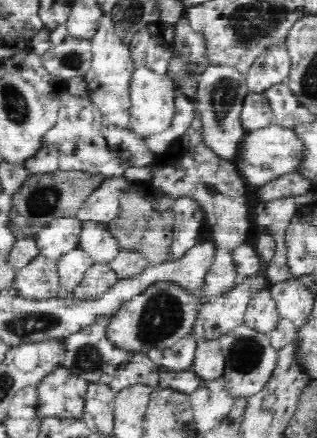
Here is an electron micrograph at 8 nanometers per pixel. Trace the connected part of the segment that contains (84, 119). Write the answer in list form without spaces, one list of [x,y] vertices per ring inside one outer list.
[[[64,92],[61,96],[59,117],[56,118],[55,126],[46,131],[40,140],[40,146],[32,158],[23,162],[23,166],[30,172],[30,175],[46,175],[64,173],[89,173],[102,178],[124,178],[125,171],[129,167],[148,167],[156,156],[148,153],[144,145],[144,139],[138,137],[130,130],[122,131],[112,125],[108,117],[98,112],[98,108],[89,100],[88,96],[78,97]]]

